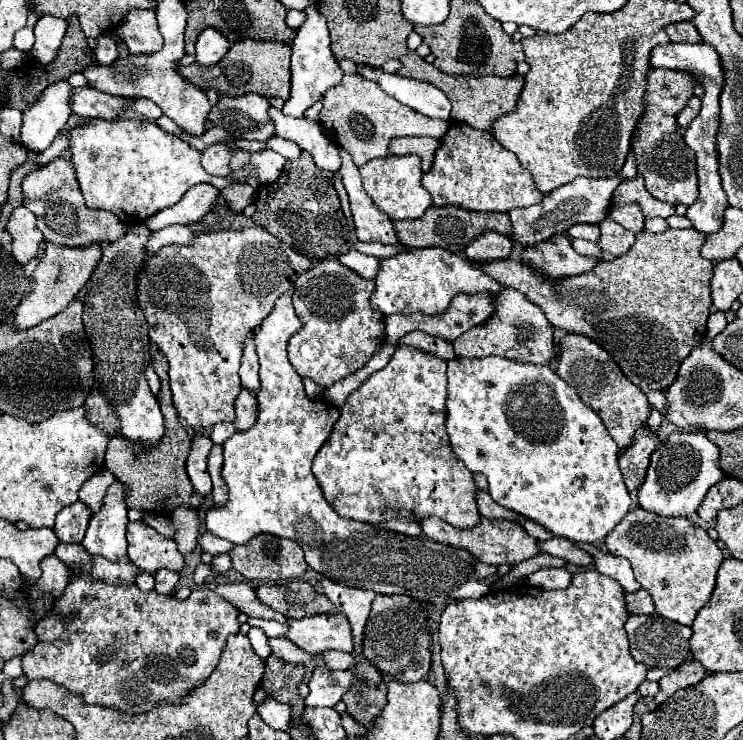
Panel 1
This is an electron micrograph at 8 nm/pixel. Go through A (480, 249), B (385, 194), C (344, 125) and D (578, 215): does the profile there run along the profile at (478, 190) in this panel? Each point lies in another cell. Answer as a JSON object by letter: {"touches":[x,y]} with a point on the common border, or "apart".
{"A":"apart","B":{"touches":[426,190]},"C":{"touches":[445,131]},"D":{"touches":[527,206]}}

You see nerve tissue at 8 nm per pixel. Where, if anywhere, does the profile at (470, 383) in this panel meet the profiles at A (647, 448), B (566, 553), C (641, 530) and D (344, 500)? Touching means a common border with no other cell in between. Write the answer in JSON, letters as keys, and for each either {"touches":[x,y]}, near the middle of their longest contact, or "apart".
{"A":{"touches":[622,474]},"B":{"touches":[565,538]},"C":{"touches":[615,525]},"D":{"touches":[445,425]}}

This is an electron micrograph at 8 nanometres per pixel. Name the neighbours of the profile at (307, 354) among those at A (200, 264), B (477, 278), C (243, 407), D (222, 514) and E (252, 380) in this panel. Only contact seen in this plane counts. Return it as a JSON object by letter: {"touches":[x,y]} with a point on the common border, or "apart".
{"A":{"touches":[303,273]},"B":{"touches":[370,302]},"C":"apart","D":{"touches":[293,334]},"E":"apart"}

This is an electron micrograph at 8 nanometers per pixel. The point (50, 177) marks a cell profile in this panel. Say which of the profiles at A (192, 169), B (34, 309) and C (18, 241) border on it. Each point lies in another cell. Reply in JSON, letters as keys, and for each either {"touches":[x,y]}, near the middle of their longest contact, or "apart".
{"A":{"touches":[84,198]},"B":{"touches":[72,246]},"C":{"touches":[35,221]}}

